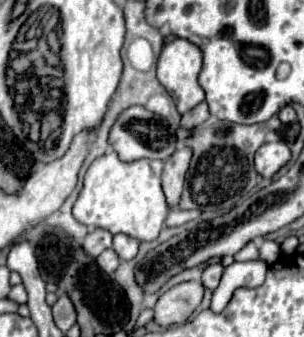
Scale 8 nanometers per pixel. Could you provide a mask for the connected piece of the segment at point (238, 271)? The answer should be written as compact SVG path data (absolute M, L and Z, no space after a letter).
M264 260L234 262L234 264L226 266L222 282L214 290L210 310L212 312L222 312L236 288L258 288L264 282L266 272L268 272L268 262L264 262Z

